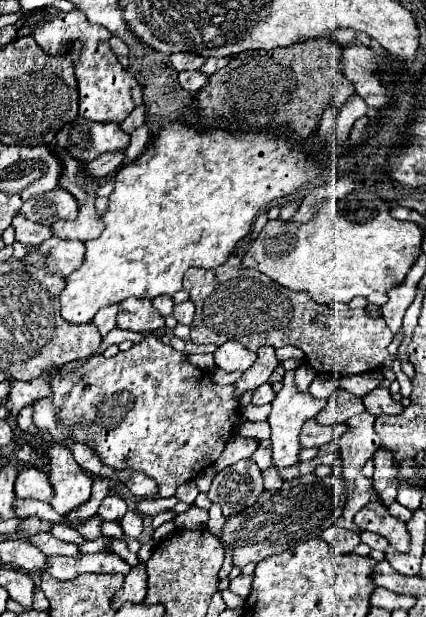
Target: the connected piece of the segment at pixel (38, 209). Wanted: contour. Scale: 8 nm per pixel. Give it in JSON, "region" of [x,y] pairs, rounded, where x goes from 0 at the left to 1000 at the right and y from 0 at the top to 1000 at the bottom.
{"region":[[[127,306],[103,316],[85,316],[66,323],[47,339],[61,355],[99,365],[122,365],[141,355],[178,355],[183,352],[183,326],[169,319],[169,313],[150,306]]]}

